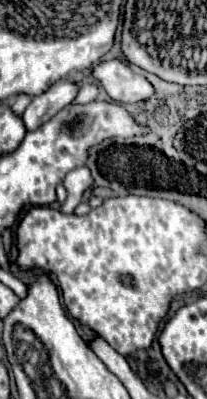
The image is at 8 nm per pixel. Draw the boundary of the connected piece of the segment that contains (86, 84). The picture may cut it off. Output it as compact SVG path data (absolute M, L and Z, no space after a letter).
M85 72L83 78L81 78L81 82L79 82L79 96L75 96L73 104L89 104L89 102L93 102L97 98L97 92L99 92L97 84Z

